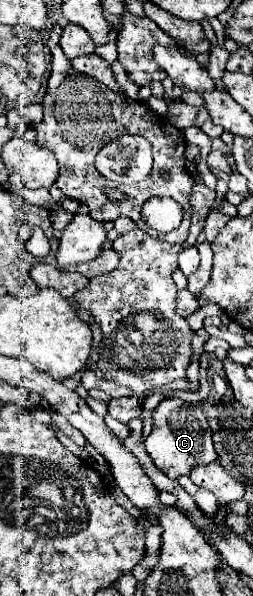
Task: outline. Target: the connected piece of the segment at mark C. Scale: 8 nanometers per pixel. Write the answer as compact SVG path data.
M168 398L158 404L158 408L154 410L154 426L148 438L144 440L144 446L156 468L162 470L170 480L178 480L178 476L184 474L188 476L192 468L210 464L218 458L218 454L214 454L212 430L202 408L188 404L180 398Z

